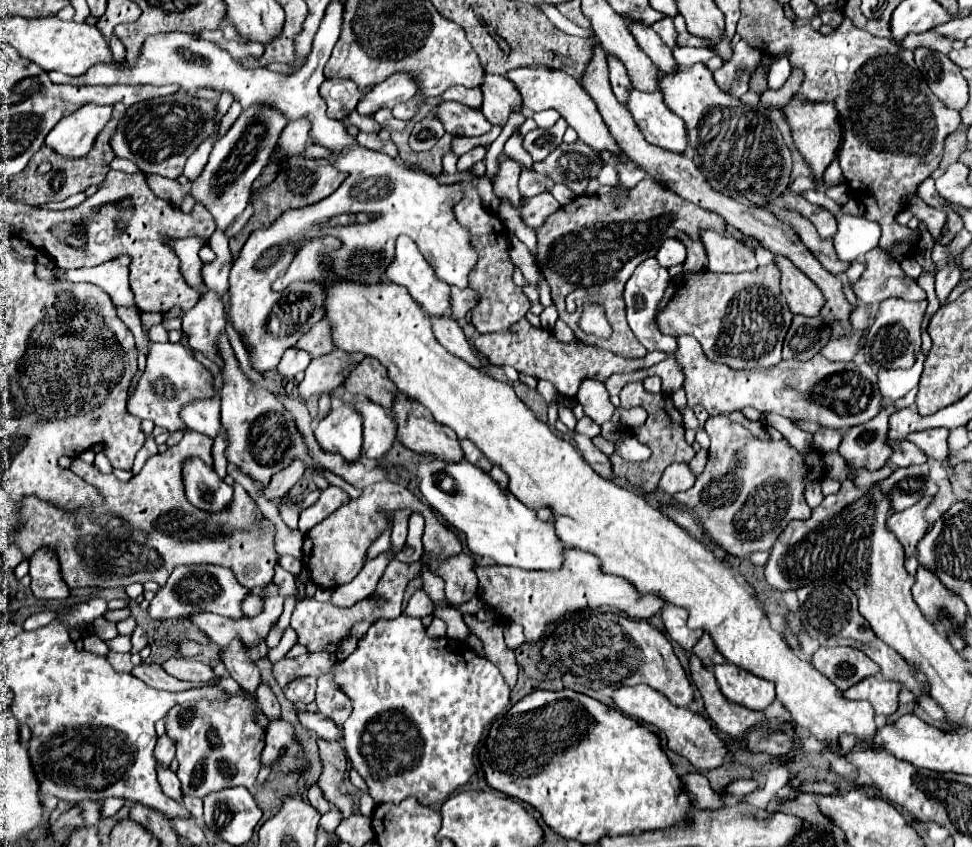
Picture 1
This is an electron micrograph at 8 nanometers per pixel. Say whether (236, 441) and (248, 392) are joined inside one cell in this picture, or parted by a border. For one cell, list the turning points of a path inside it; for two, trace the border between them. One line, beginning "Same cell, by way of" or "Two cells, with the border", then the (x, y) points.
Same cell, by way of (242, 397)

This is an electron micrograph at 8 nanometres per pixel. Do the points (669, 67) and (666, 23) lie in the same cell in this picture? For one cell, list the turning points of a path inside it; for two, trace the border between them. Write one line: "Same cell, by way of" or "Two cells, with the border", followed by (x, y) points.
Two cells, with the border (651, 26), (651, 29), (653, 29), (653, 31), (655, 31), (655, 33), (659, 37), (661, 37), (663, 43), (665, 43), (667, 47), (672, 48)

